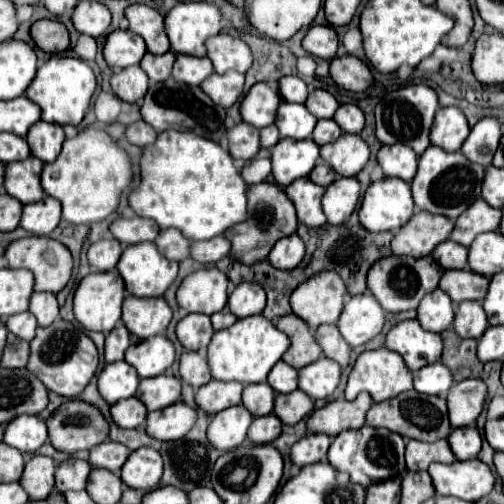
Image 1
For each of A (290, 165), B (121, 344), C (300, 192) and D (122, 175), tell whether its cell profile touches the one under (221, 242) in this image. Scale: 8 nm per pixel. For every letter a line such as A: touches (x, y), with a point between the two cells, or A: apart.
A: apart
B: apart
C: apart
D: apart

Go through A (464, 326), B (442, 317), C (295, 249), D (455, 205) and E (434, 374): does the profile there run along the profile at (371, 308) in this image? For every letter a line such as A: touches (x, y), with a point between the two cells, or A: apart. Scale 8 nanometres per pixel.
A: apart
B: apart
C: apart
D: apart
E: apart

